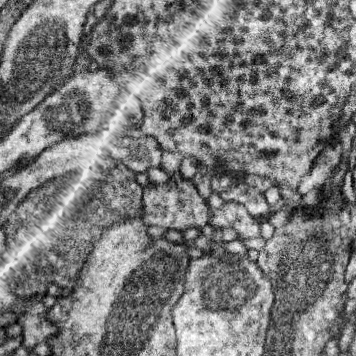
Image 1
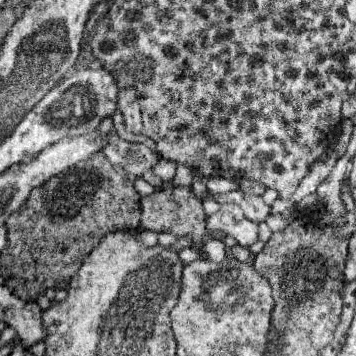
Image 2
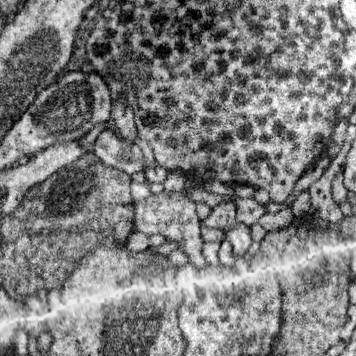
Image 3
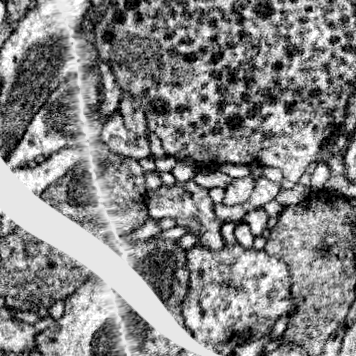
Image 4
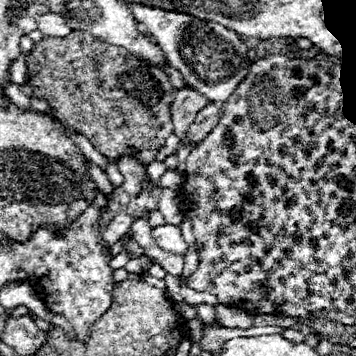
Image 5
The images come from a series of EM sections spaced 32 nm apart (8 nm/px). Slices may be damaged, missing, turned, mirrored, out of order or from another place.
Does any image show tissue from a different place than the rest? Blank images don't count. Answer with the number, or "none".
none

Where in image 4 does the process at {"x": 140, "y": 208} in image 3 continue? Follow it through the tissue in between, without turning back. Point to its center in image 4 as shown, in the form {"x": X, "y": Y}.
{"x": 188, "y": 202}

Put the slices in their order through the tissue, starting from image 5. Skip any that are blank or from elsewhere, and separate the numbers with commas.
5, 4, 3, 2, 1

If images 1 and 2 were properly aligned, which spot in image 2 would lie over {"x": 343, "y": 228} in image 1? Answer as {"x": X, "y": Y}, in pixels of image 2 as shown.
{"x": 340, "y": 232}

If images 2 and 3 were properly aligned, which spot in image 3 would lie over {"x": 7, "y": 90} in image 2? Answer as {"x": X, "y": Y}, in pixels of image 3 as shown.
{"x": 1, "y": 91}

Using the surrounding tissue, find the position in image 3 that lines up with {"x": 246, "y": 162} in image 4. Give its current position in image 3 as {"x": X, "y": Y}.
{"x": 234, "y": 180}

